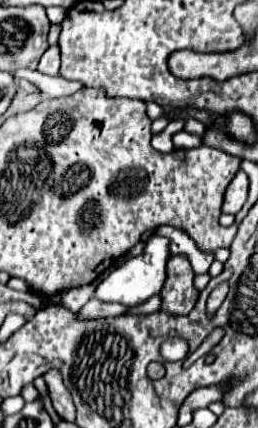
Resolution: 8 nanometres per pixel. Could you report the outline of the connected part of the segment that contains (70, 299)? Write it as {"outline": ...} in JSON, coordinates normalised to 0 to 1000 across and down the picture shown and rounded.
{"outline":[[[345,664],[345,668],[322,668],[322,673],[298,673],[298,678],[275,673],[275,678],[260,678],[260,682],[244,687],[236,710],[244,710],[244,715],[267,715],[283,729],[306,729],[353,692],[360,692],[360,668],[353,668],[353,664]]]}

